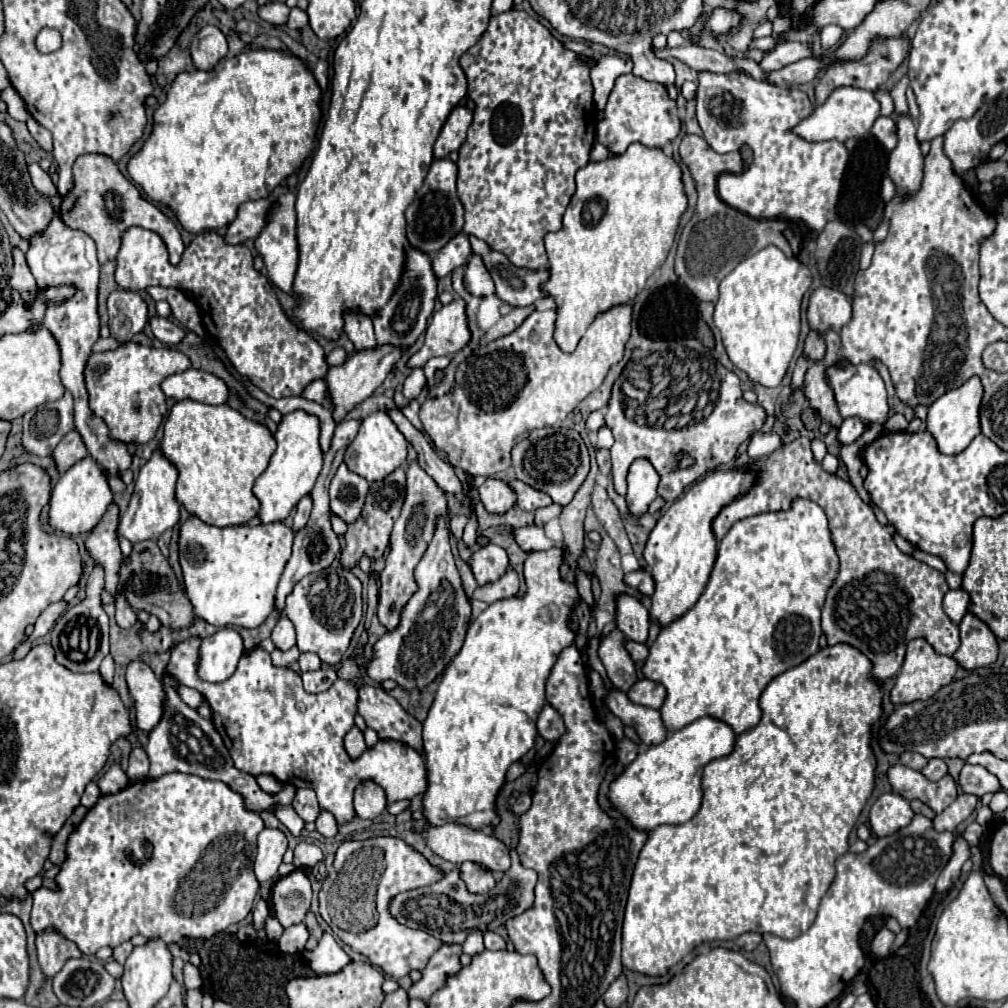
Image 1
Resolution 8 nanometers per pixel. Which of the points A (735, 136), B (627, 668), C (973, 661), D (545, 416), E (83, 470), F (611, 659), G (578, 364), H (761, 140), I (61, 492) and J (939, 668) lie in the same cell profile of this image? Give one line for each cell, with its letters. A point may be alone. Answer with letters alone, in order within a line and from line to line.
A H
B F
C
D G
E I
J

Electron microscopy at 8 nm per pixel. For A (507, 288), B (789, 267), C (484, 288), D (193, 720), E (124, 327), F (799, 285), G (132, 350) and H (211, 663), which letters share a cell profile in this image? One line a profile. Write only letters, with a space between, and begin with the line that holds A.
A
B F
C
D
E
G
H

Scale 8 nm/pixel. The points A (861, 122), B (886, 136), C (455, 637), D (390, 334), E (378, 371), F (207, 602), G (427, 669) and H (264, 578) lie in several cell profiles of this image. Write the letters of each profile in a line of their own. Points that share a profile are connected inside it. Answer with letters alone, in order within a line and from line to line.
A
B
C G
D
E
F H

